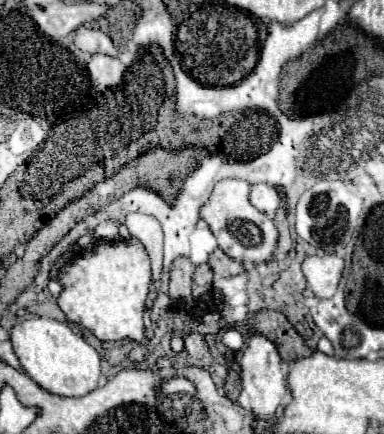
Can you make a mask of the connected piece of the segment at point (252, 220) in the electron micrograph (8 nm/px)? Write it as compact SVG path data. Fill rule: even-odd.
M222 180L216 184L210 200L202 206L200 216L210 224L212 234L218 240L218 246L234 258L236 262L252 262L264 264L274 258L274 250L278 244L278 230L274 220L256 210L250 200L250 184L244 180Z

